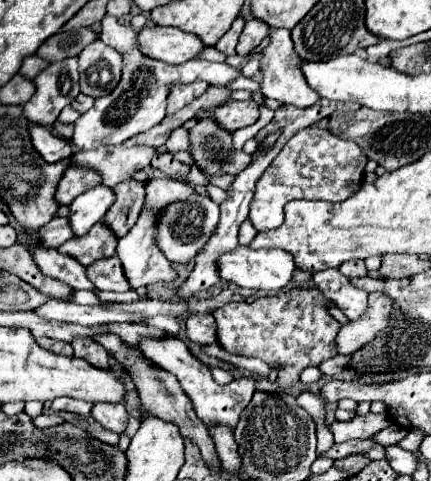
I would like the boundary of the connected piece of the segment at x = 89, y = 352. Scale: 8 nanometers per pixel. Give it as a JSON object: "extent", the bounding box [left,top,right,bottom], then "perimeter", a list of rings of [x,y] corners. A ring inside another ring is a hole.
{"extent":[72,339,114,369],"perimeter":[[[76,339],[72,343],[72,347],[74,347],[74,357],[84,359],[92,367],[98,367],[98,369],[112,369],[114,367],[114,363],[110,363],[108,351],[92,339]]]}

